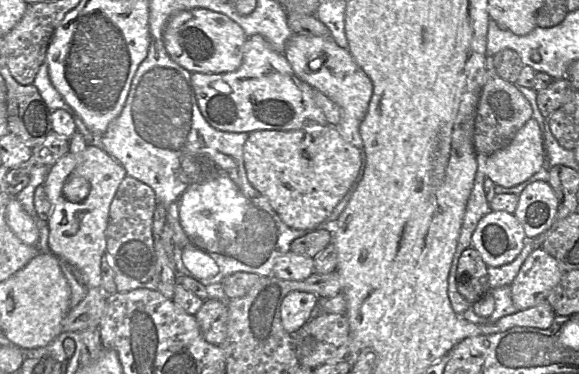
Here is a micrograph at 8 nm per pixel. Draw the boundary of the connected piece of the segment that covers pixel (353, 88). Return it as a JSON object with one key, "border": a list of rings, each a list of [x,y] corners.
{"border":[[[293,34],[287,41],[284,55],[295,74],[314,90],[319,90],[339,108],[340,121],[335,126],[342,138],[363,151],[359,127],[372,96],[372,82],[354,61],[350,52],[340,47],[329,35],[326,37]]]}

